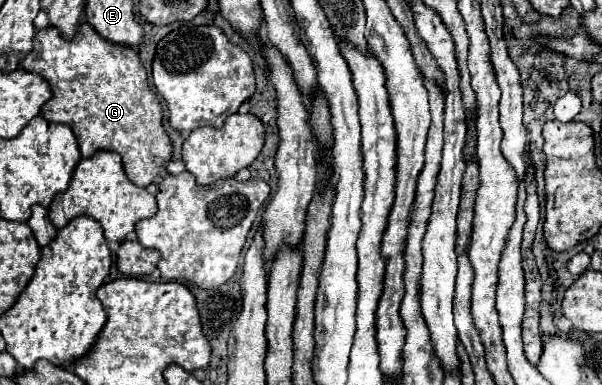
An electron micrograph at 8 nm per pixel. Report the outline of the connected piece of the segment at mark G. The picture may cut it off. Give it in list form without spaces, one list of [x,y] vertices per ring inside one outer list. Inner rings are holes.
[[[83,23],[75,35],[75,39],[65,41],[55,27],[47,27],[37,31],[33,39],[33,51],[21,61],[21,67],[41,75],[53,89],[53,99],[47,101],[41,109],[43,117],[53,123],[65,123],[73,129],[79,141],[79,149],[83,159],[93,157],[97,151],[115,151],[123,159],[123,169],[131,183],[137,187],[151,185],[165,169],[165,163],[171,161],[173,145],[169,135],[163,129],[163,109],[157,95],[149,89],[147,71],[139,61],[139,55],[129,47],[111,47],[111,43],[103,43],[87,23]]]

